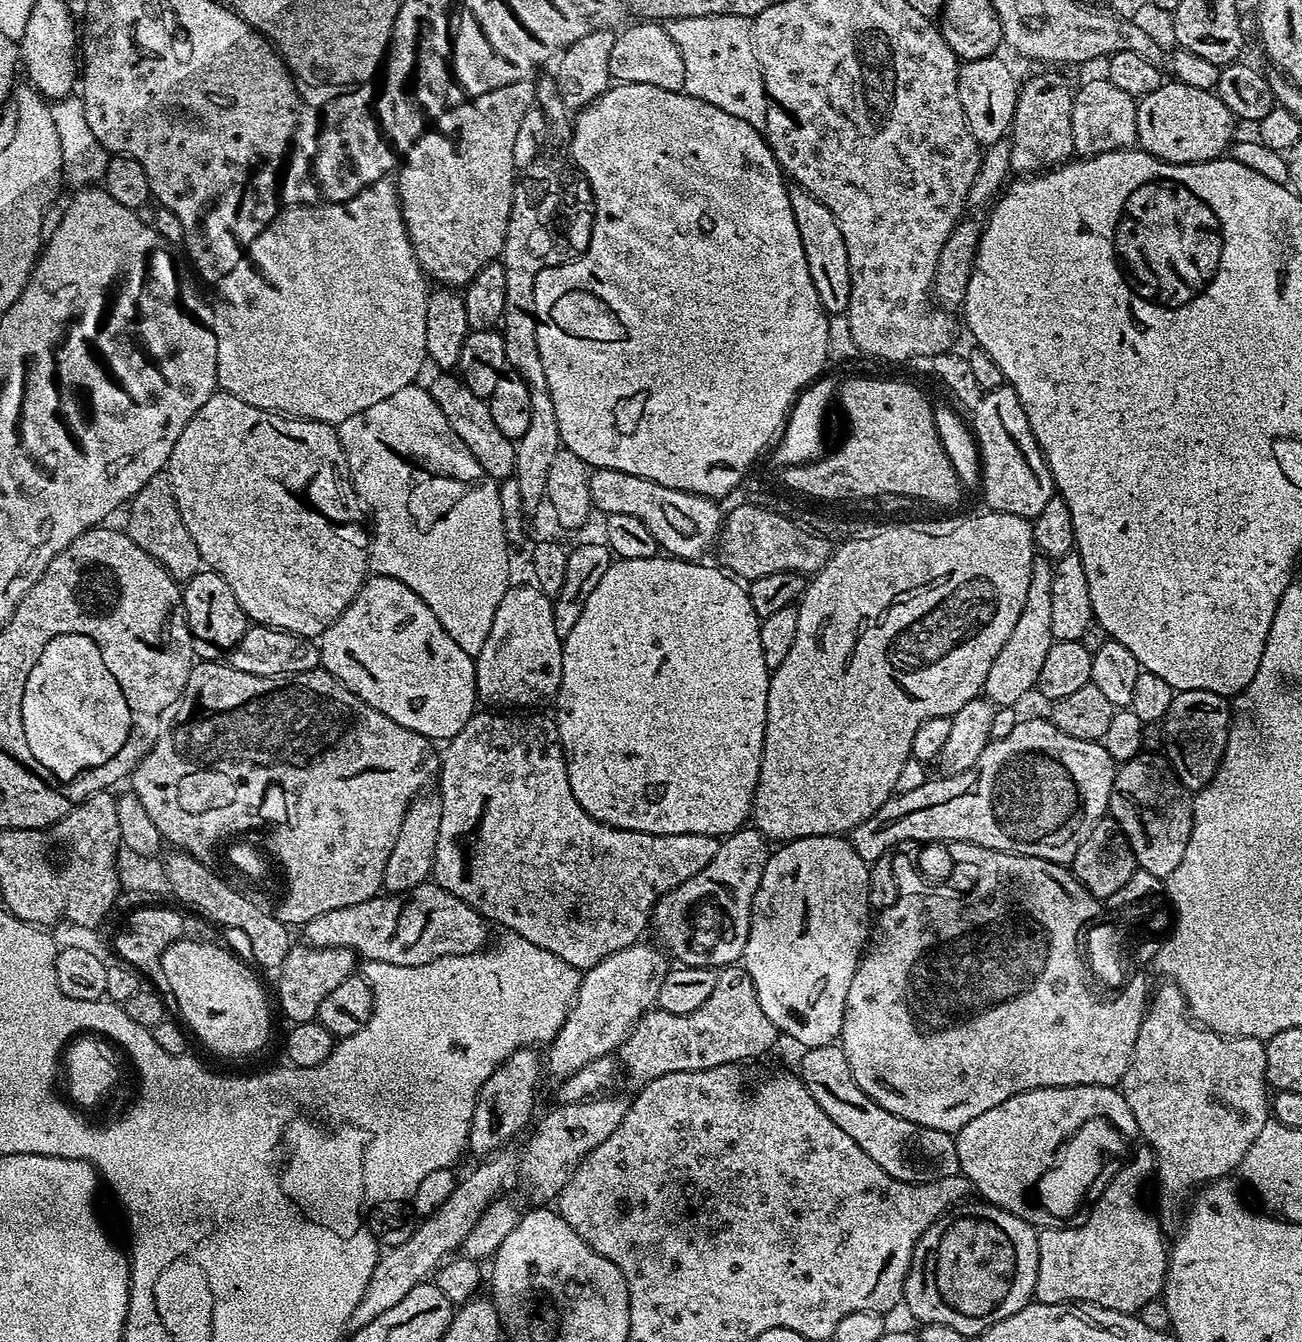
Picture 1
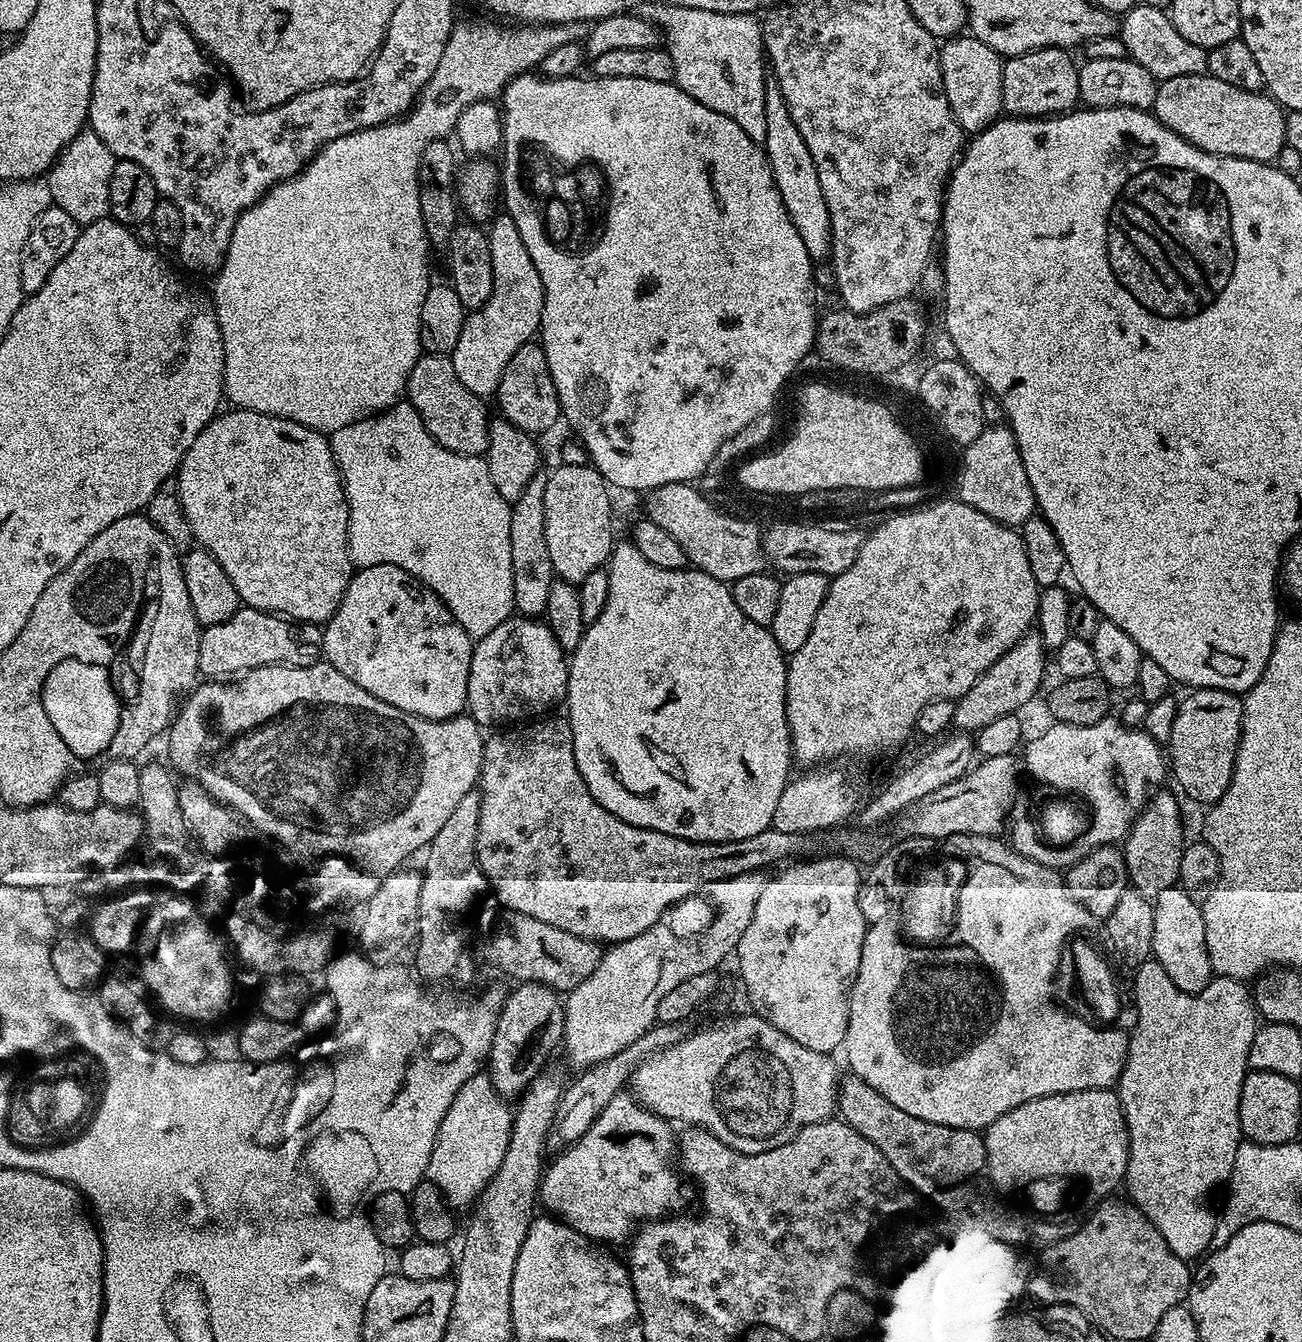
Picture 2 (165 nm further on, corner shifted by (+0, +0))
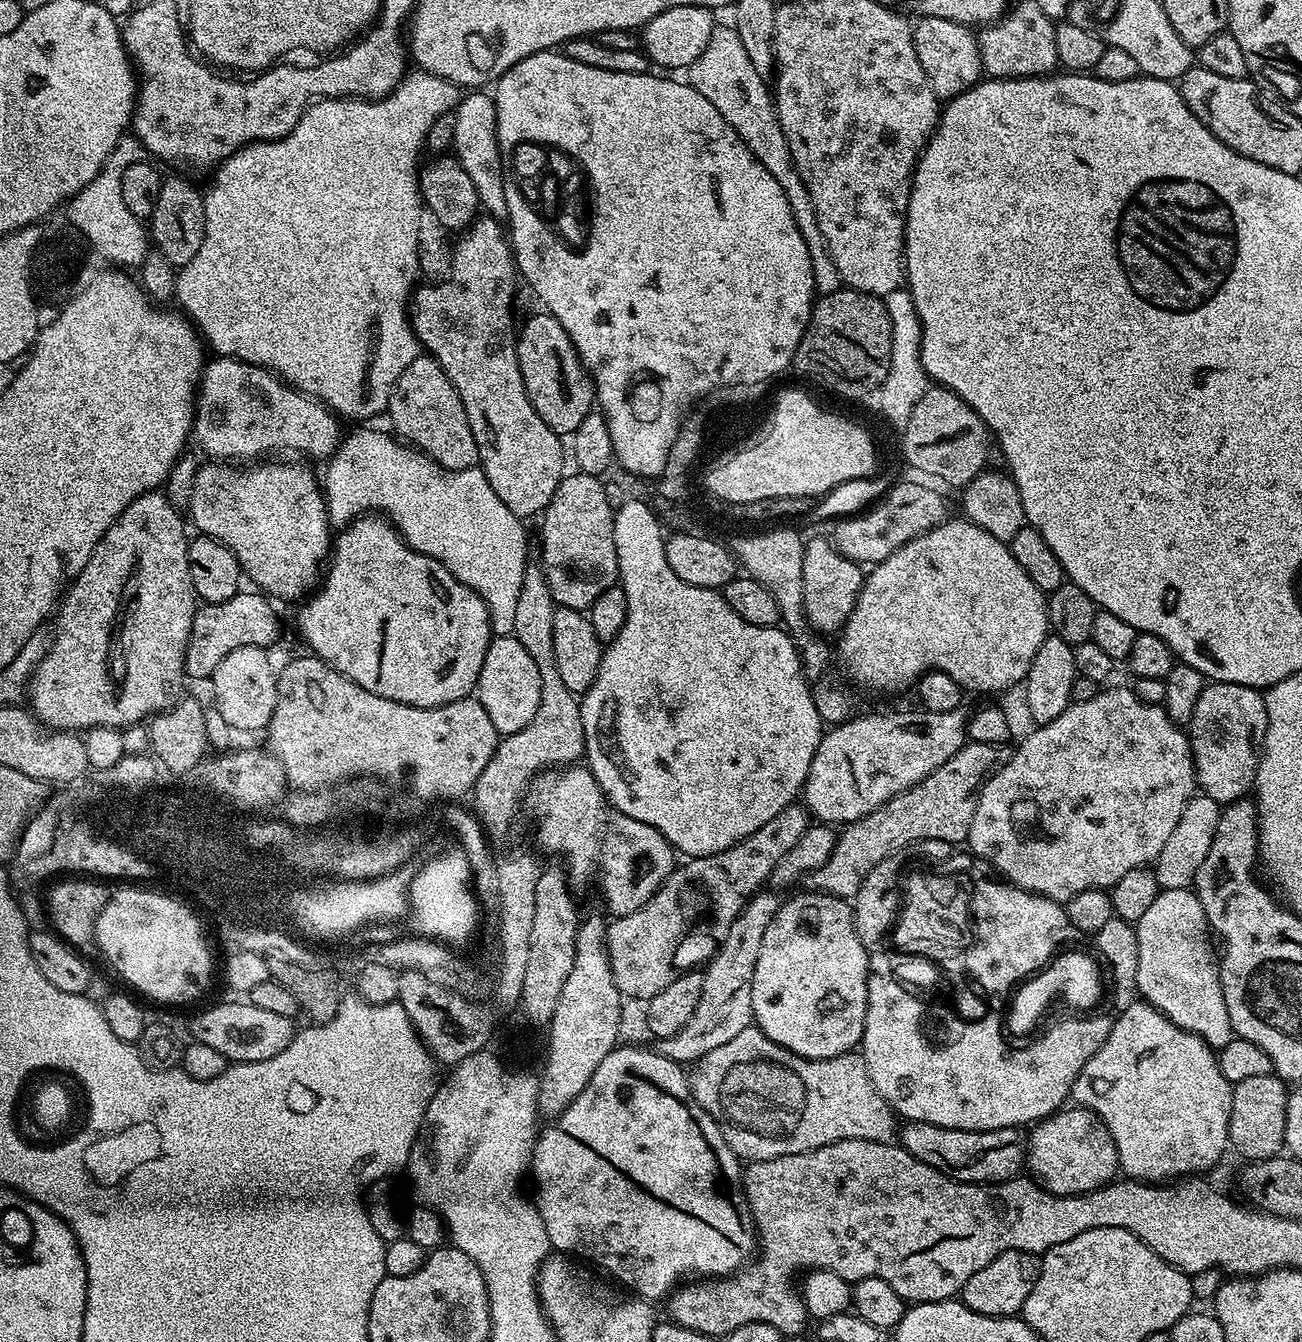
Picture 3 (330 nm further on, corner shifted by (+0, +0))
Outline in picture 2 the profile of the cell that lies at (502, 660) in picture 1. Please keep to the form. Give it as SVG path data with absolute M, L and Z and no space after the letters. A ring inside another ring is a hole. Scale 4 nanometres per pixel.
M513 614L508 617L506 622L502 622L502 626L490 630L490 634L486 634L478 641L475 641L472 657L470 658L470 678L468 679L468 702L466 705L467 711L470 713L473 720L481 726L487 724L500 724L496 726L508 726L513 722L528 722L533 718L540 718L545 715L547 708L552 708L556 703L563 701L568 695L568 661L566 649L554 638L554 634L549 630L547 623L543 619L533 618L530 616L522 616Z

